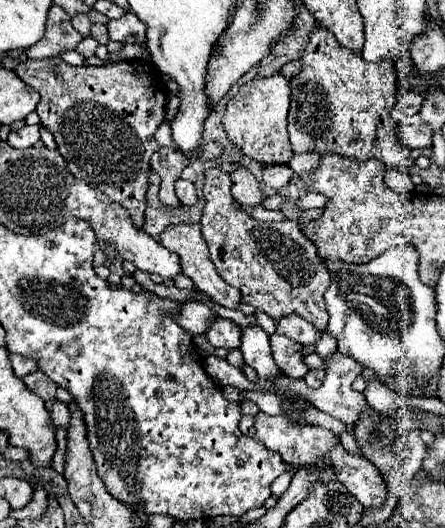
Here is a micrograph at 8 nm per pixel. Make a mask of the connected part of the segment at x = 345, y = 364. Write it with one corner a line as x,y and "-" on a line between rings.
335,353
331,359
327,359
327,379
325,379
323,387
319,387
319,389
307,387
304,379
289,379
285,375
279,377
277,381
261,381
259,379
257,383
265,391
271,391
271,389
287,391
289,389
289,391
293,391
293,393
301,395
301,397
307,397
323,413
327,413
327,415
331,415
331,417
335,417
335,419
339,419
339,421
343,421
347,425
357,425
359,419
361,419
361,415
371,409
371,405
367,403
367,399
363,397
363,393
353,391
353,387
351,387
351,383
361,375
361,371
363,371
363,367
357,361
353,361
351,357
343,357
341,353

